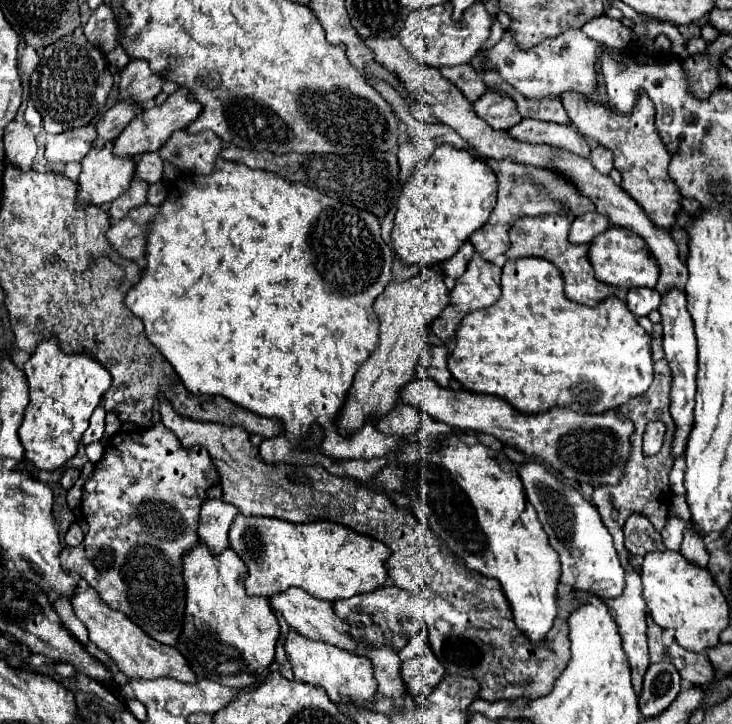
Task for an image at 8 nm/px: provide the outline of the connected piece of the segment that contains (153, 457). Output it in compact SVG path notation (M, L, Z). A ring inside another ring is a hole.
M161 422L151 428L117 432L105 444L103 458L93 466L89 480L83 484L81 512L89 524L85 540L75 548L61 552L63 570L87 580L113 610L125 612L131 622L143 628L157 642L175 646L183 630L185 616L185 582L183 556L199 544L197 524L199 510L207 500L207 490L219 484L217 468L203 446L183 448L177 436Z

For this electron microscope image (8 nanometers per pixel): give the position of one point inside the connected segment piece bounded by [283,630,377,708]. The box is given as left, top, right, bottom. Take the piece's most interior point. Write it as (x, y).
(345, 676)

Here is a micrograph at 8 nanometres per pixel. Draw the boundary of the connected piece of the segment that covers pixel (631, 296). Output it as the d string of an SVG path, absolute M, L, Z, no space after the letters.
M631 288L627 294L627 308L633 316L647 316L651 310L657 310L661 302L661 294L655 288Z

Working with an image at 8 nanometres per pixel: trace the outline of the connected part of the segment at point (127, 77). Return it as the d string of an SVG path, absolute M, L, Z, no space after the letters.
M131 60L121 70L119 98L143 106L161 92L163 84L165 84L163 76L153 74L145 60Z

